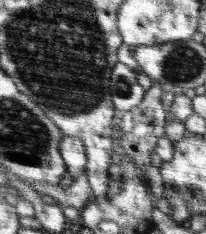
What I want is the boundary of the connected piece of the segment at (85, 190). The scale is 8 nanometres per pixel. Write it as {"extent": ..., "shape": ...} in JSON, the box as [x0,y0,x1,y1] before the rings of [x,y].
{"extent":[25,172,93,209],"shape":[[[83,172],[74,177],[71,185],[66,189],[59,185],[49,185],[48,183],[41,183],[41,181],[25,181],[31,189],[40,195],[50,195],[57,201],[57,203],[77,209],[84,208],[93,199],[92,189],[87,180],[87,172]]]}

